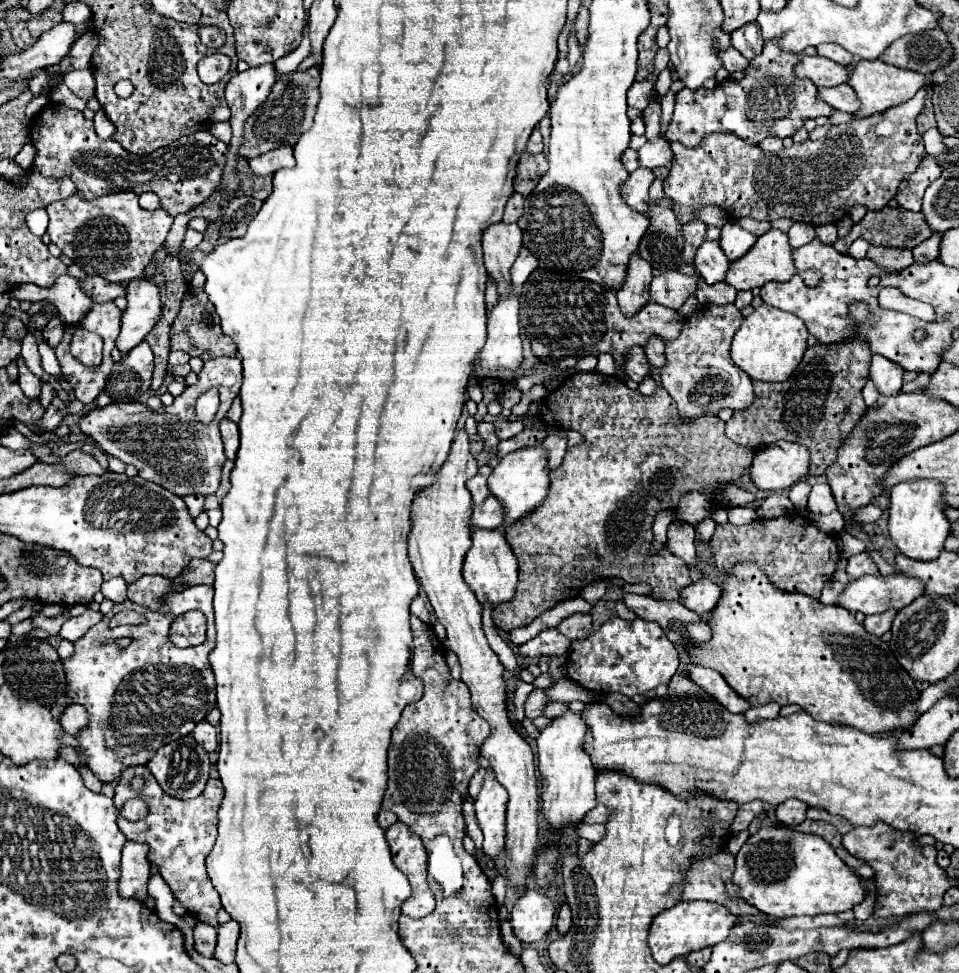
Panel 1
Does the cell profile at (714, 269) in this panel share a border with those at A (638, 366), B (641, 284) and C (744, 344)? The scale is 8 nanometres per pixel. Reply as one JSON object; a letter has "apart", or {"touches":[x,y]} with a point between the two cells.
{"A":"apart","B":"apart","C":"apart"}

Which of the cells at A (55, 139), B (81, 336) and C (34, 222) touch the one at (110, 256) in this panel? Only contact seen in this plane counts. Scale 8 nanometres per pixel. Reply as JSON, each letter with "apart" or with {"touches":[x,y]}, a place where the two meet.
{"A":{"touches":[104,194]},"B":"apart","C":{"touches":[47,220]}}

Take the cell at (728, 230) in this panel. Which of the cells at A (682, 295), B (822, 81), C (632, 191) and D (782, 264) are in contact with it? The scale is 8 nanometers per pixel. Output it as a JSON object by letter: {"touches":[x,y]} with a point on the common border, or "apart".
{"A":"apart","B":"apart","C":"apart","D":{"touches":[745,252]}}

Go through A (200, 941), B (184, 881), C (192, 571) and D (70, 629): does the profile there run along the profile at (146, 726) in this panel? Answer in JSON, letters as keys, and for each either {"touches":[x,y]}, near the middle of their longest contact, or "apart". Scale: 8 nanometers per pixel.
{"A":"apart","B":{"touches":[128,767]},"C":{"touches":[199,584]},"D":{"touches":[88,629]}}

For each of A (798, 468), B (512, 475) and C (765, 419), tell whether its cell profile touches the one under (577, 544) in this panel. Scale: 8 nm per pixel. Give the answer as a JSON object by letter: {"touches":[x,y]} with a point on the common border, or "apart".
{"A":{"touches":[751,460]},"B":{"touches":[538,505]},"C":{"touches":[735,442]}}

